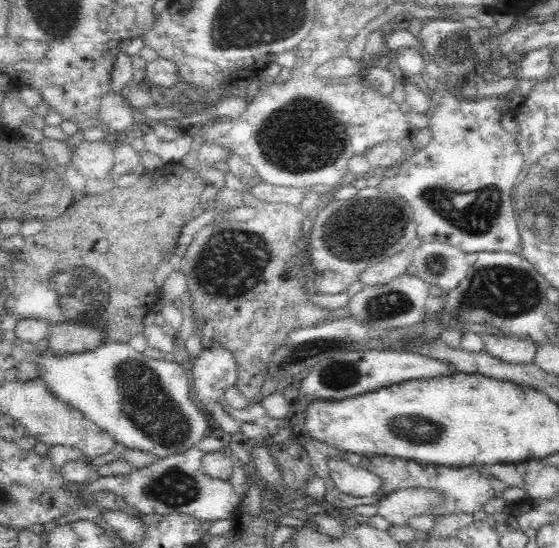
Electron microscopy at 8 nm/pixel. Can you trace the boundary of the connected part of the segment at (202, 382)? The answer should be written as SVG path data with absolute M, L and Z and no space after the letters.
M222 345L211 349L201 349L189 370L194 381L194 398L206 408L212 408L218 402L224 402L224 392L235 386L238 375L237 365L230 351Z

